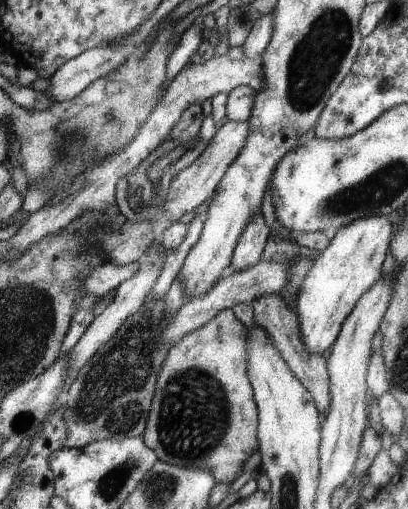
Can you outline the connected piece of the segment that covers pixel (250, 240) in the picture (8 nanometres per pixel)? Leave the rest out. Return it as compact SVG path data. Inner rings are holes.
M263 214L255 215L254 221L246 227L246 231L239 238L233 261L230 263L230 270L240 272L255 267L261 259L269 233L271 233L271 228L265 223Z

